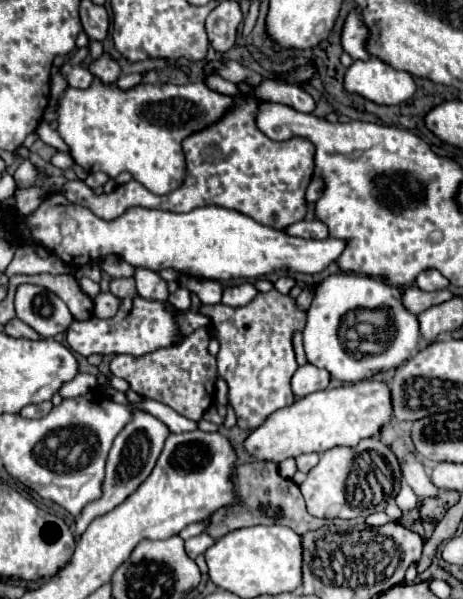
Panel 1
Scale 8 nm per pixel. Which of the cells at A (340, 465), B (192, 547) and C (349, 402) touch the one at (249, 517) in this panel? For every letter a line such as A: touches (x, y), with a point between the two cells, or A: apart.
A: touches (306, 508)
B: touches (210, 535)
C: touches (267, 460)

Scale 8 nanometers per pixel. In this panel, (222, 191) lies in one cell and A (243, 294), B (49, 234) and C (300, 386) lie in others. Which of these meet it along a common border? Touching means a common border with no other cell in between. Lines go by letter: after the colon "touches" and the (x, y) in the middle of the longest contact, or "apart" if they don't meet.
A: apart
B: touches (171, 211)
C: apart

